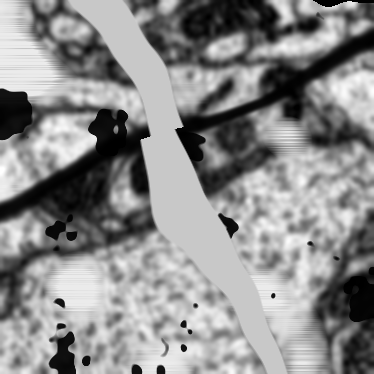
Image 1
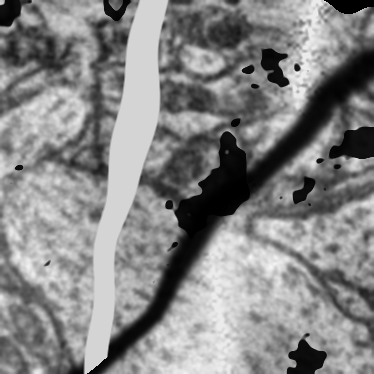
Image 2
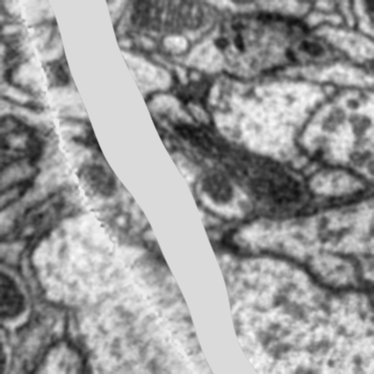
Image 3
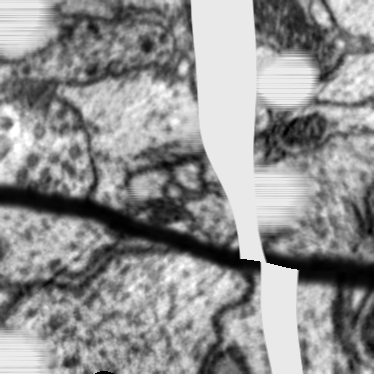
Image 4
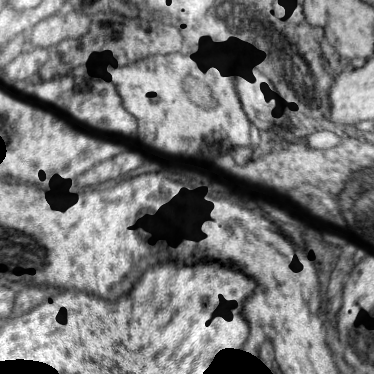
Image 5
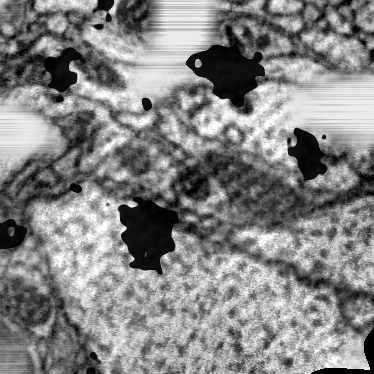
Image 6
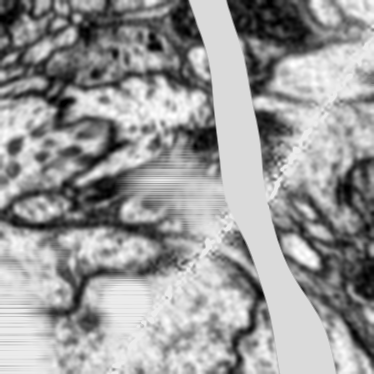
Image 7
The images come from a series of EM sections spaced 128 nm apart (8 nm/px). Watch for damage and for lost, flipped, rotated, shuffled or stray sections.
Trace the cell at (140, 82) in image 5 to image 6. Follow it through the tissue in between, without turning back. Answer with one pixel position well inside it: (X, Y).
(274, 116)

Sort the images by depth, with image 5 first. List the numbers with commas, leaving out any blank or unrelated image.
5, 4, 7, 3, 6, 1, 2

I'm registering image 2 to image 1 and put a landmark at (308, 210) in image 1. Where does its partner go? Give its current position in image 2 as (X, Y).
(85, 242)

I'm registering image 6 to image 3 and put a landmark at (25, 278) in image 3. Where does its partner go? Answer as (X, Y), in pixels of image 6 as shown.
(49, 277)

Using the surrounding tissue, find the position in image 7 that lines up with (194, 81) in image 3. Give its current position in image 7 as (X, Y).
(183, 93)

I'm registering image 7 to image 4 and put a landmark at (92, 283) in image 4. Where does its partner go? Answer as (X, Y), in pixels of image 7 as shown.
(89, 315)

